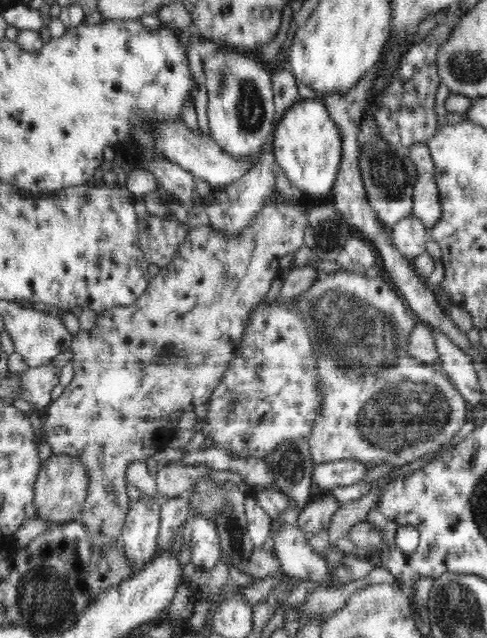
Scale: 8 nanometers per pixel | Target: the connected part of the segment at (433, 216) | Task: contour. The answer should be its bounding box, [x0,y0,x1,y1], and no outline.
[413,173,442,241]

